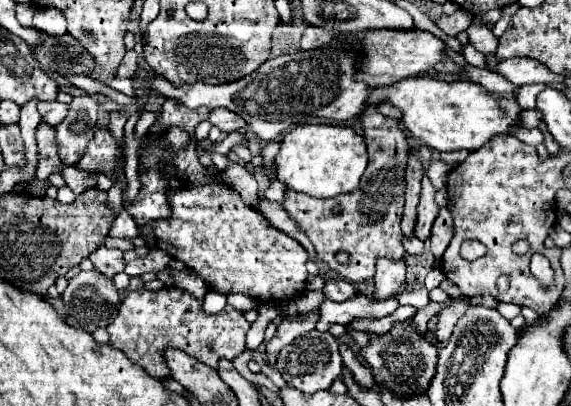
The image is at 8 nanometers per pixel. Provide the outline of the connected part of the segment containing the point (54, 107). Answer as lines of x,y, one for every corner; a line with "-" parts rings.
55,100
55,102
41,102
39,110
41,110
41,116
43,116
43,120
45,120
47,124
57,126
57,124
61,124
61,122
67,118
69,106

